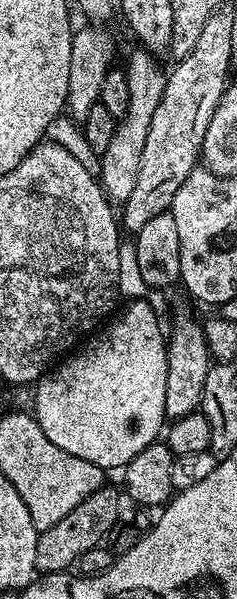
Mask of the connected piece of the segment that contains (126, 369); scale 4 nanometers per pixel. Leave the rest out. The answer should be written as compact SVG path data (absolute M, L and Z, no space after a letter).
M145 298L130 299L126 303L129 305L112 317L109 332L98 331L88 341L89 345L78 347L35 384L37 393L33 396L32 411L43 434L55 442L59 450L67 450L67 454L75 454L75 458L87 458L87 462L95 462L102 470L124 469L139 450L155 443L167 424L163 406L167 394L167 336L163 328L161 332L156 310L147 301Z

